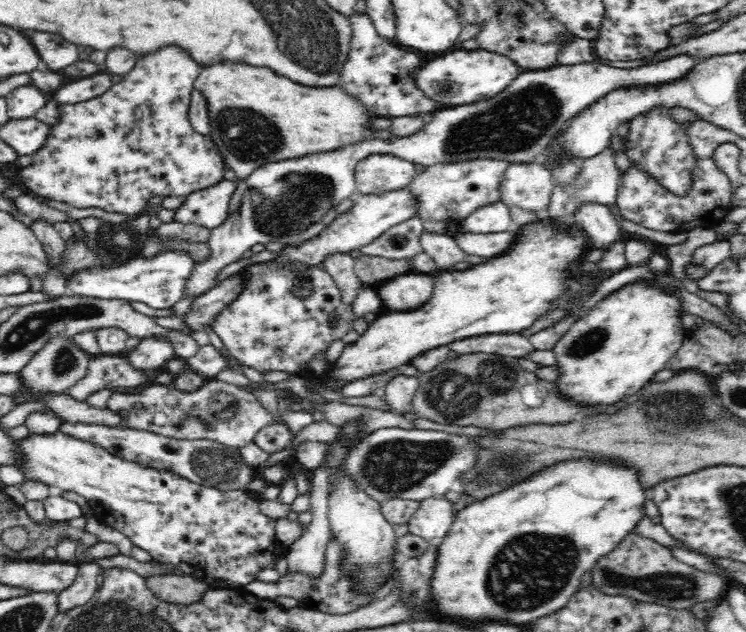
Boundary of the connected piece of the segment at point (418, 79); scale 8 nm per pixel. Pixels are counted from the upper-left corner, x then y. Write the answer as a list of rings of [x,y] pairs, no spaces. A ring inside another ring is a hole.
[[[459,46],[450,54],[426,62],[411,78],[427,98],[434,98],[434,102],[446,108],[473,104],[478,100],[484,100],[484,96],[496,96],[523,72],[524,70],[506,55],[494,54],[484,49],[467,50]]]

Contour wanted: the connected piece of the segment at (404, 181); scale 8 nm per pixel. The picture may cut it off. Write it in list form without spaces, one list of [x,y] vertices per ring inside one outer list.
[[[369,154],[355,166],[357,194],[382,194],[406,189],[416,176],[414,163],[395,154]]]

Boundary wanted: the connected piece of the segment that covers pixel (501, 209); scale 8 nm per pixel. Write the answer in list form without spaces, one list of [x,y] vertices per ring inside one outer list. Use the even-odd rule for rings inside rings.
[[[498,202],[478,208],[474,214],[470,214],[458,224],[458,229],[464,233],[480,234],[510,231],[515,227],[510,216],[509,207]]]

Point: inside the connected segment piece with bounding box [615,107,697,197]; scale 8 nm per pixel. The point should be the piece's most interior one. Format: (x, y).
(656, 143)

